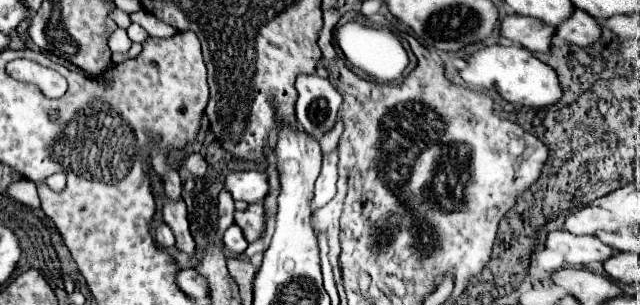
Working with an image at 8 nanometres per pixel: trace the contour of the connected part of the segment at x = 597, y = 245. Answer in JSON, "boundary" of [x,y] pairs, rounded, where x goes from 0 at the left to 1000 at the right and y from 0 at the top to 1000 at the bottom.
{"boundary":[[[863,757],[853,777],[853,810],[863,823],[875,823],[891,869],[919,869],[919,862],[944,862],[963,823],[944,803],[934,777],[916,770],[903,777],[888,757]]]}

